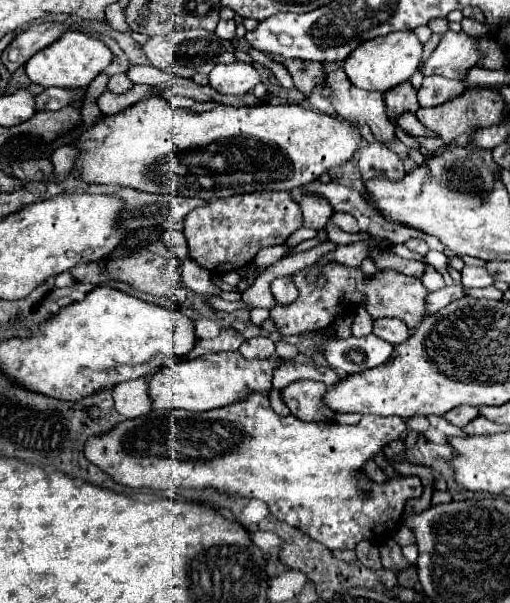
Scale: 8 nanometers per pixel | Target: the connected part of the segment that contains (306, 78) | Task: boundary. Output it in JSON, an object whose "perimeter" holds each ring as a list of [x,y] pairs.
{"perimeter":[[[265,53],[271,61],[275,63],[281,63],[287,67],[295,87],[305,95],[309,97],[313,85],[317,81],[323,81],[325,77],[325,71],[323,71],[323,65],[321,63],[301,63],[301,59],[285,59],[281,55],[271,55],[271,53]]]}

